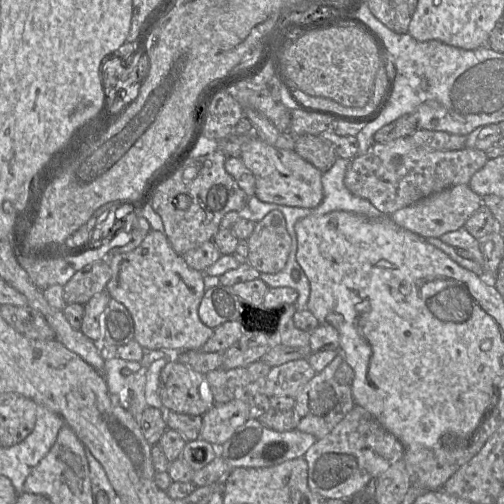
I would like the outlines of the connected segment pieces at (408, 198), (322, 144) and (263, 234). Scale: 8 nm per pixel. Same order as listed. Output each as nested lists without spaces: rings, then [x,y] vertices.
[[[412,136],[403,137],[387,143],[374,143],[366,154],[350,160],[344,184],[354,196],[369,201],[383,215],[391,215],[434,193],[468,184],[487,160],[487,154],[482,150],[465,147],[455,151],[427,151],[416,145]]]
[[[317,135],[297,136],[294,150],[322,173],[327,172],[338,158],[332,143]]]
[[[269,212],[262,220],[256,222],[251,236],[247,239],[247,262],[260,273],[276,274],[285,267],[291,250],[291,237],[287,231],[286,221],[282,212]]]

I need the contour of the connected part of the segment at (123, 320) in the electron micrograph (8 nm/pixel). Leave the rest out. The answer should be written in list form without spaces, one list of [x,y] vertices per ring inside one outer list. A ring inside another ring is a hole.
[[[111,298],[100,315],[101,342],[117,347],[134,340],[134,321],[128,309]]]

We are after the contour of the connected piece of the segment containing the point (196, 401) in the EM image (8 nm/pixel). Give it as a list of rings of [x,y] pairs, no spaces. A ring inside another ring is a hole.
[[[173,355],[160,373],[158,392],[165,411],[202,416],[215,404],[206,375],[178,362]]]

